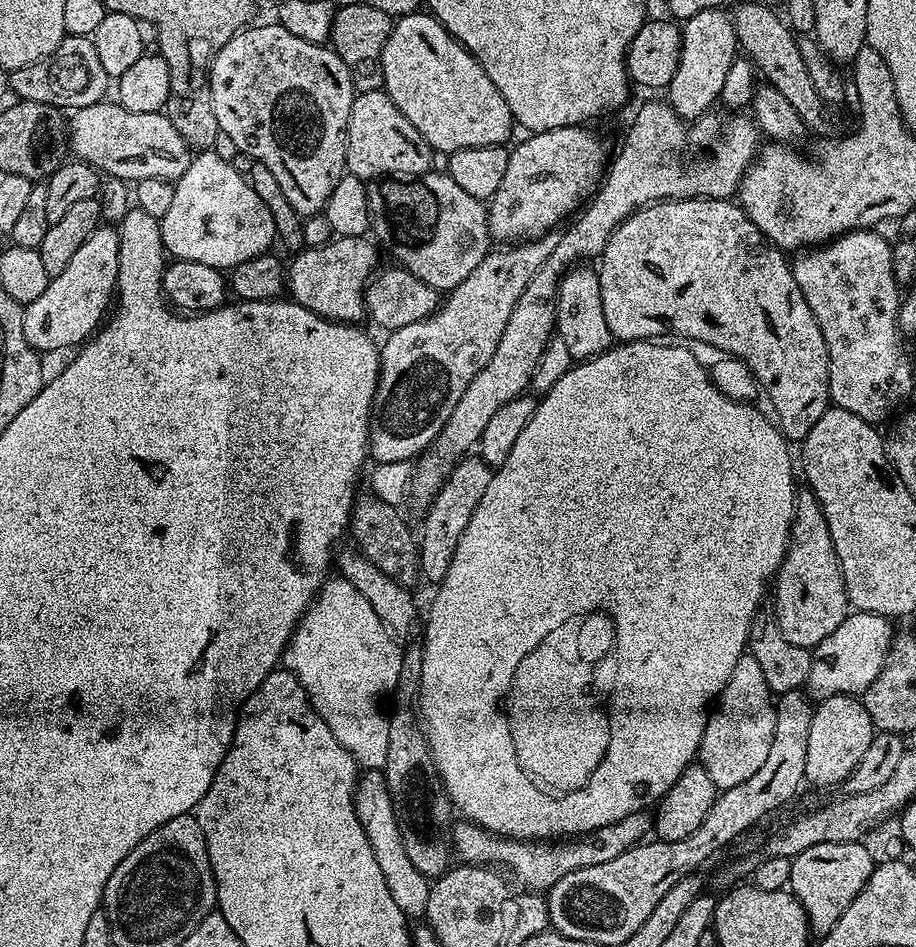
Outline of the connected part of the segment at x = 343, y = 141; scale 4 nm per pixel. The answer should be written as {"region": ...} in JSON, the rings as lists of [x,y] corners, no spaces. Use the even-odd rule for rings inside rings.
{"region":[[[271,23],[245,28],[218,50],[208,74],[210,102],[223,139],[253,156],[276,179],[279,195],[294,206],[301,218],[307,218],[323,213],[334,186],[346,174],[348,119],[354,89],[342,58],[331,47],[311,44],[290,34],[280,23]]]}

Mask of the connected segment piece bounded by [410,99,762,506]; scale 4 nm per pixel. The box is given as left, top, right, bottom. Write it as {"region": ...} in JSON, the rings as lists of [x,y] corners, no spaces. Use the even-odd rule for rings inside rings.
{"region":[[[663,99],[652,100],[637,110],[636,117],[633,118],[632,125],[629,126],[628,133],[624,136],[624,145],[621,146],[620,153],[617,156],[615,153],[611,157],[606,175],[600,181],[594,195],[587,201],[583,211],[563,229],[564,237],[561,235],[557,239],[554,250],[550,250],[550,258],[546,258],[542,270],[538,270],[538,274],[530,278],[530,286],[522,290],[522,298],[518,298],[518,306],[514,306],[514,314],[510,314],[510,322],[506,322],[506,330],[502,334],[502,339],[498,341],[498,350],[494,350],[494,358],[490,358],[490,362],[482,366],[474,382],[470,382],[470,386],[466,388],[466,394],[458,398],[458,406],[454,406],[454,414],[450,414],[446,426],[442,426],[442,430],[432,441],[430,447],[419,457],[410,487],[412,487],[413,498],[421,506],[431,504],[438,490],[451,474],[452,467],[455,466],[457,460],[467,457],[479,445],[482,430],[486,430],[492,415],[497,410],[502,410],[506,402],[523,396],[529,391],[534,370],[546,346],[554,339],[556,295],[560,290],[560,281],[569,268],[581,262],[595,261],[604,251],[606,242],[610,242],[610,234],[618,230],[620,223],[648,204],[655,204],[662,200],[699,200],[701,198],[727,200],[737,195],[745,170],[757,159],[758,149],[762,144],[762,133],[756,127],[756,122],[751,115],[741,114],[739,111],[716,111],[710,110],[696,120],[685,122]]]}

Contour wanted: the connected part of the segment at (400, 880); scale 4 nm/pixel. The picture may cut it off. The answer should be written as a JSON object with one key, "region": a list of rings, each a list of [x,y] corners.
{"region":[[[365,769],[357,779],[354,798],[358,822],[362,823],[362,828],[366,831],[374,858],[377,859],[394,902],[397,903],[404,916],[414,920],[416,917],[417,919],[423,917],[431,883],[426,876],[415,869],[414,862],[407,857],[406,846],[403,845],[396,812],[393,810],[393,800],[390,798],[383,771],[381,769]]]}

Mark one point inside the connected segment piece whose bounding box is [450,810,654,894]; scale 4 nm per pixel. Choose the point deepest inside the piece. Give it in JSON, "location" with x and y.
{"location":[534,865]}

